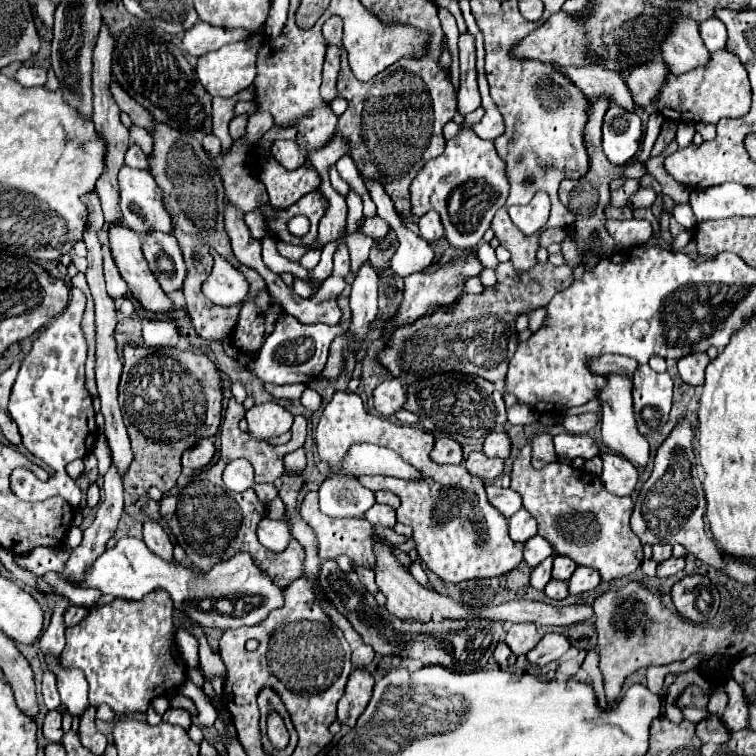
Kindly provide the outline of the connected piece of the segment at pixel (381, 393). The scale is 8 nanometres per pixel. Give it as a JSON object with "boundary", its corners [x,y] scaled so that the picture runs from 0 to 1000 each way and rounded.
{"boundary":[[[524,500],[508,503],[495,516],[495,540],[508,550],[521,550],[526,542],[534,540],[537,532],[537,516]]]}

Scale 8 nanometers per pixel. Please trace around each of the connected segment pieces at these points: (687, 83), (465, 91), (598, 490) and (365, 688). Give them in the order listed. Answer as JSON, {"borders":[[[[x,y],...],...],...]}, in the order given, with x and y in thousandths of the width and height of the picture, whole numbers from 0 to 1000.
{"borders":[[[[952,66],[942,71],[942,79],[931,90],[913,93],[907,98],[892,101],[884,98],[884,106],[878,116],[873,119],[870,146],[878,156],[902,159],[902,161],[937,161],[950,164],[952,156],[979,156],[981,151],[989,151],[995,138],[995,119],[989,108],[989,95],[981,87],[981,82],[966,71],[963,66]]],[[[608,42],[606,69],[608,69],[606,146],[611,151],[619,151],[635,140],[635,122],[630,111],[630,61],[627,48],[622,42]]],[[[696,587],[685,598],[685,606],[680,608],[675,646],[690,656],[693,672],[712,690],[712,706],[730,717],[735,733],[757,738],[765,749],[788,751],[799,770],[807,770],[839,757],[849,746],[849,720],[841,712],[841,706],[833,701],[833,680],[836,680],[833,656],[823,656],[823,659],[812,656],[799,646],[796,635],[788,627],[754,619],[751,614],[743,614],[743,611],[733,611],[733,614],[720,616],[717,622],[706,622],[701,614],[701,606],[704,606],[704,590]]],[[[466,886],[463,899],[458,905],[458,918],[447,929],[447,955],[458,960],[468,960],[474,947],[489,929],[495,910],[495,897],[481,886]]]]}

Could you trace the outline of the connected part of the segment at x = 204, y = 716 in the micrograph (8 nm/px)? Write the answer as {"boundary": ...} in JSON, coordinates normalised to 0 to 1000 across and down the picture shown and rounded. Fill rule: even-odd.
{"boundary":[[[249,899],[249,902],[238,910],[238,915],[241,915],[243,921],[249,921],[249,923],[257,926],[257,931],[259,931],[259,937],[262,937],[262,958],[265,958],[265,960],[283,960],[288,944],[286,944],[286,939],[280,937],[280,931],[275,929],[272,918],[267,915],[267,910],[257,907],[257,905]]]}

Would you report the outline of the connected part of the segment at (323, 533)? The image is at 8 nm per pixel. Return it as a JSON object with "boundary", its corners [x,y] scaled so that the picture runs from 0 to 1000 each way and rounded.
{"boundary":[[[407,651],[402,656],[402,661],[397,667],[397,683],[402,685],[402,690],[407,690],[407,696],[413,696],[413,701],[418,706],[418,717],[421,717],[418,725],[421,725],[423,741],[447,738],[447,735],[458,733],[474,749],[495,754],[495,749],[497,749],[495,722],[497,722],[497,717],[503,717],[503,712],[500,712],[500,704],[495,701],[495,696],[487,693],[481,685],[452,685],[452,688],[434,685],[421,672],[421,651]]]}

